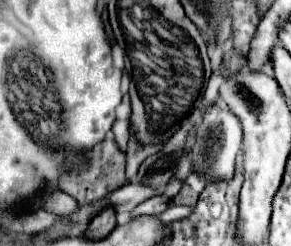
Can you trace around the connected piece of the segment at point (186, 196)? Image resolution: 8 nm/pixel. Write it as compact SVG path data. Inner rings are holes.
M184 183L184 187L180 189L180 193L178 193L172 201L174 201L174 203L178 203L178 205L194 207L194 205L196 205L196 201L198 201L198 193L194 193L194 191L192 191L192 187Z

